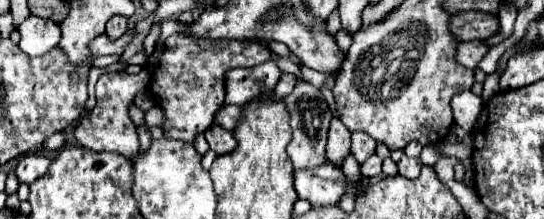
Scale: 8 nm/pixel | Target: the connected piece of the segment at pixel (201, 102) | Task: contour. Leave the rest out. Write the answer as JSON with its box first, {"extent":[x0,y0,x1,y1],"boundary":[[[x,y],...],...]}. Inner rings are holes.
{"extent":[151,33,267,143],"boundary":[[[175,33],[165,41],[159,69],[151,75],[151,93],[163,109],[163,131],[169,139],[193,143],[199,133],[205,133],[215,117],[215,111],[225,99],[225,73],[233,67],[255,67],[259,63],[257,51],[267,51],[265,45],[255,41],[211,41],[189,39]]]}

